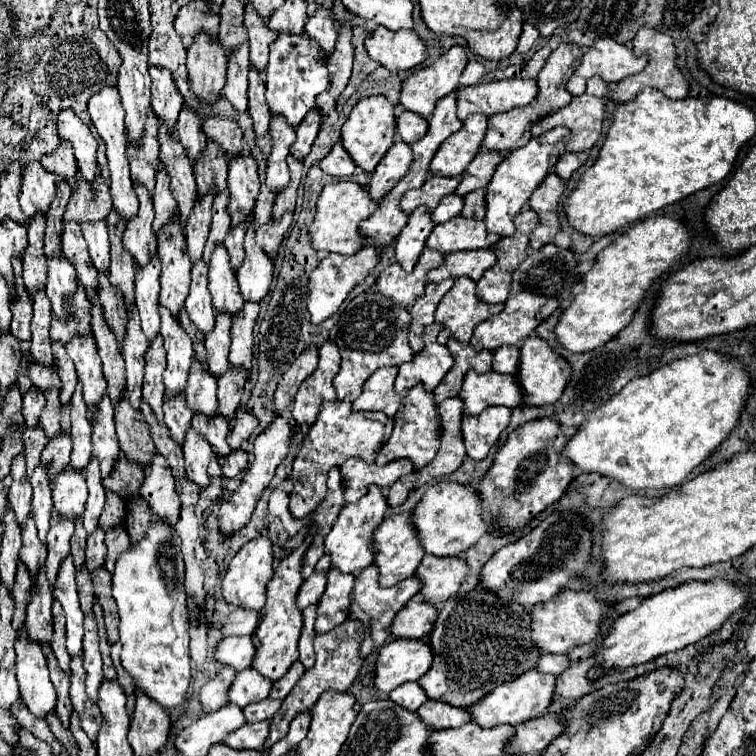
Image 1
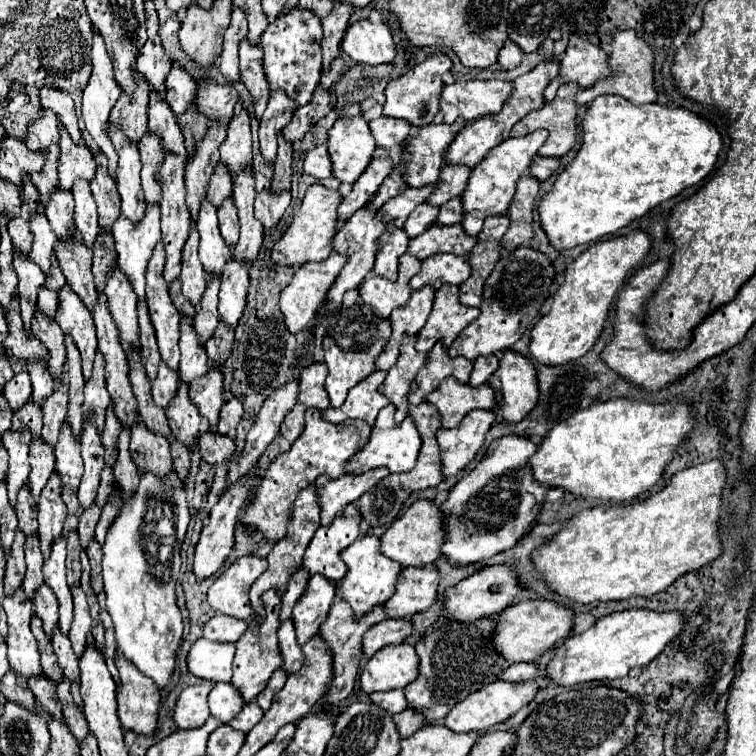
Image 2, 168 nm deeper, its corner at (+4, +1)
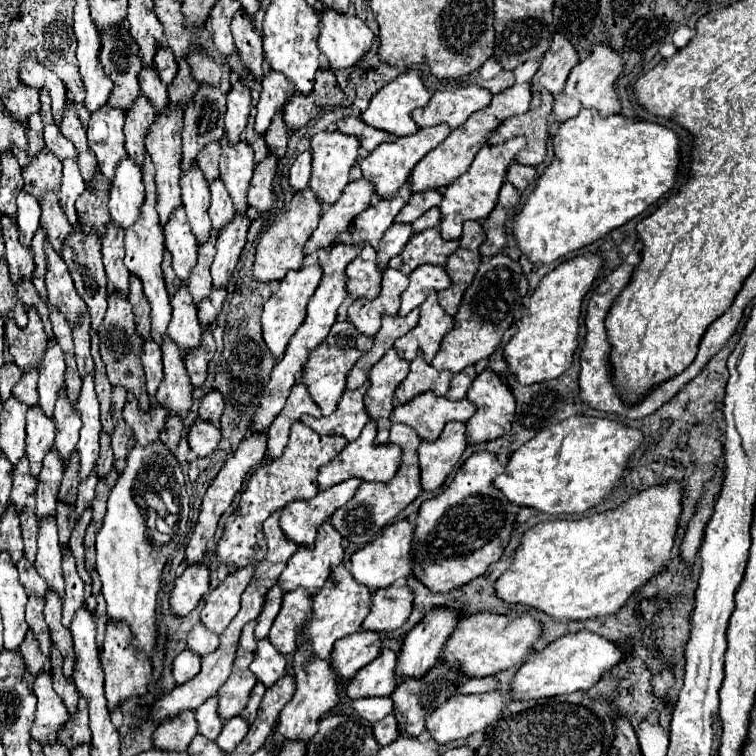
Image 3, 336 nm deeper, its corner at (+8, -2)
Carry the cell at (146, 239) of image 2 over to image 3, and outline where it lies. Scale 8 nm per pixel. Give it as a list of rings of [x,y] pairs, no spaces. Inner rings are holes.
[[[126,157],[118,161],[114,179],[110,181],[110,199],[108,209],[112,221],[128,229],[138,219],[138,209],[144,203],[144,185],[142,185],[142,171],[134,159]]]

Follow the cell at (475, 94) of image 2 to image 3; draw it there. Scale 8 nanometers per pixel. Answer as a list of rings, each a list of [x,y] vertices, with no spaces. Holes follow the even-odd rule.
[[[478,85],[436,91],[424,109],[414,109],[412,117],[418,127],[446,123],[450,129],[460,127],[472,113],[484,109],[492,99],[488,89]]]

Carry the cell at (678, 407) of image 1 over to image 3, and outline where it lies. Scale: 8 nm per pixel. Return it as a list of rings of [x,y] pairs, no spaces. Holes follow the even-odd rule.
[[[570,417],[562,423],[542,429],[530,441],[520,445],[494,485],[504,497],[518,505],[548,515],[574,515],[602,503],[612,487],[618,485],[626,463],[640,447],[642,433],[604,417]]]

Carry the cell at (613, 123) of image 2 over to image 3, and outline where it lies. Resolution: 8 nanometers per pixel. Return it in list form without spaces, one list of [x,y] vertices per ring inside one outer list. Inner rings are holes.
[[[582,109],[576,117],[564,121],[560,125],[560,129],[556,131],[556,135],[552,137],[552,143],[554,143],[554,159],[550,161],[550,165],[542,171],[542,175],[538,177],[538,183],[536,187],[532,189],[530,193],[530,199],[526,199],[524,207],[514,215],[514,229],[512,229],[512,235],[516,239],[516,247],[520,249],[522,255],[528,257],[528,261],[536,263],[536,265],[544,265],[544,263],[552,263],[560,257],[564,257],[566,253],[570,251],[576,251],[584,245],[590,245],[594,243],[596,239],[600,239],[602,235],[610,233],[612,229],[616,227],[622,227],[624,223],[628,223],[630,219],[634,219],[636,215],[640,215],[642,211],[646,211],[652,203],[656,203],[666,191],[672,189],[674,181],[676,181],[676,171],[678,171],[678,137],[674,135],[674,131],[662,127],[662,125],[656,125],[656,123],[648,123],[648,121],[628,121],[624,119],[622,115],[610,115],[610,117],[600,117],[600,113],[596,109]]]

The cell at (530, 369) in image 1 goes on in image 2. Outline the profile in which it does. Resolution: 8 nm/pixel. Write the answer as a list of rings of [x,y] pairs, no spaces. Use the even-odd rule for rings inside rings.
[[[506,350],[494,376],[500,380],[500,408],[494,408],[498,422],[520,422],[538,402],[538,372],[532,360]]]

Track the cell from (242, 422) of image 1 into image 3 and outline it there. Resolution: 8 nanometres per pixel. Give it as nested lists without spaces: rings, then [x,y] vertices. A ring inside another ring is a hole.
[[[210,391],[200,399],[200,407],[198,407],[198,415],[206,421],[210,421],[212,425],[220,427],[220,417],[224,411],[224,399],[218,391]]]

